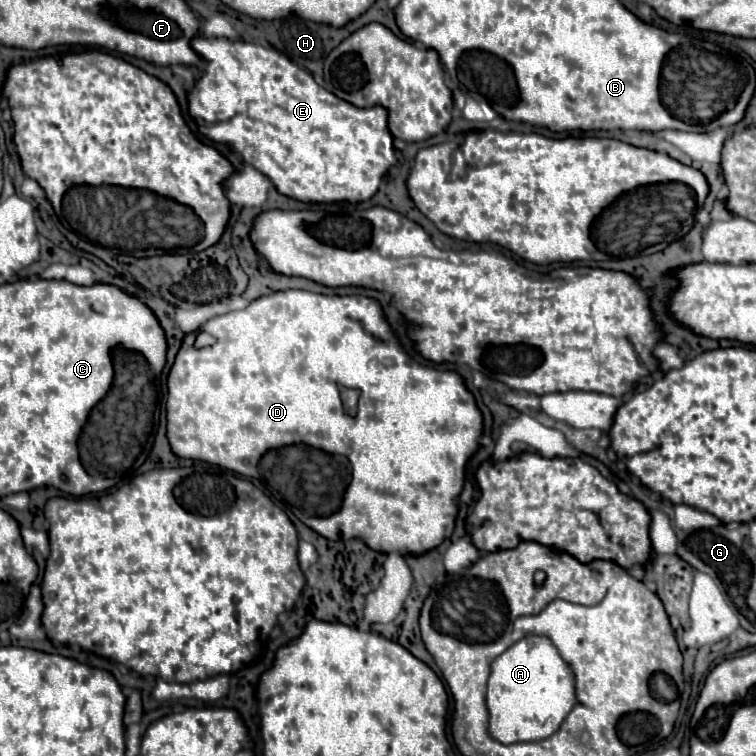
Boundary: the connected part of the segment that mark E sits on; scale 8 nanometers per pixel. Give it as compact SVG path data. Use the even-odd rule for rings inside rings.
M198 36L192 46L206 60L206 74L188 94L190 116L206 138L226 142L244 154L244 162L264 172L280 194L312 204L364 202L378 192L386 172L398 164L386 108L358 108L348 104L318 86L310 72L298 68L284 54L258 44Z

